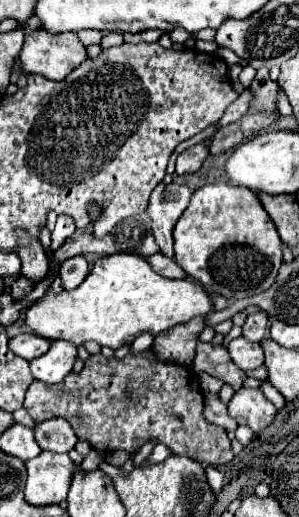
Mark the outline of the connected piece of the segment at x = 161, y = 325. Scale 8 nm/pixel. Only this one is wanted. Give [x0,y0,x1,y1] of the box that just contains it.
[25,253,213,349]

